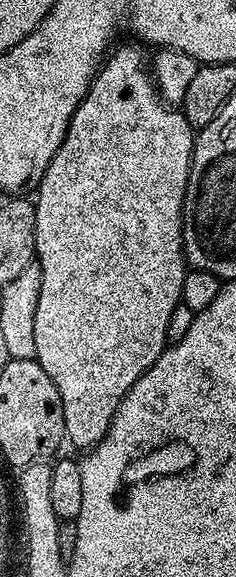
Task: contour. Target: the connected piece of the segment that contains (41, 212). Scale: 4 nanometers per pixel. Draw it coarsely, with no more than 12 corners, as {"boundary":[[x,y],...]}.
{"boundary":[[111,53],[40,179],[34,359],[91,450],[181,304],[194,129]]}

